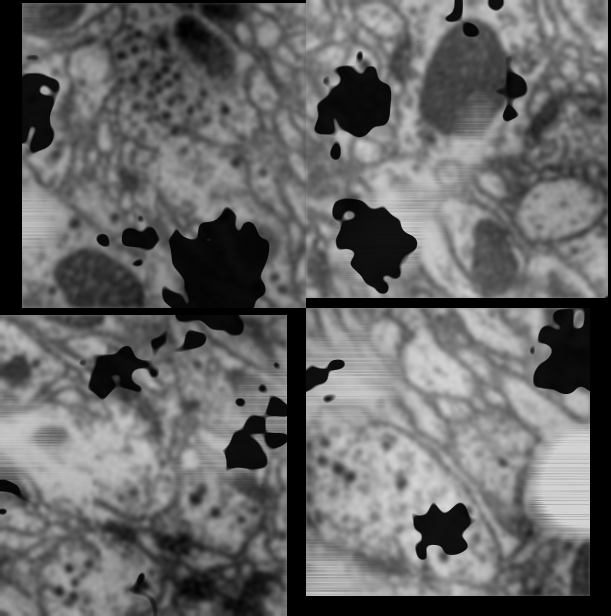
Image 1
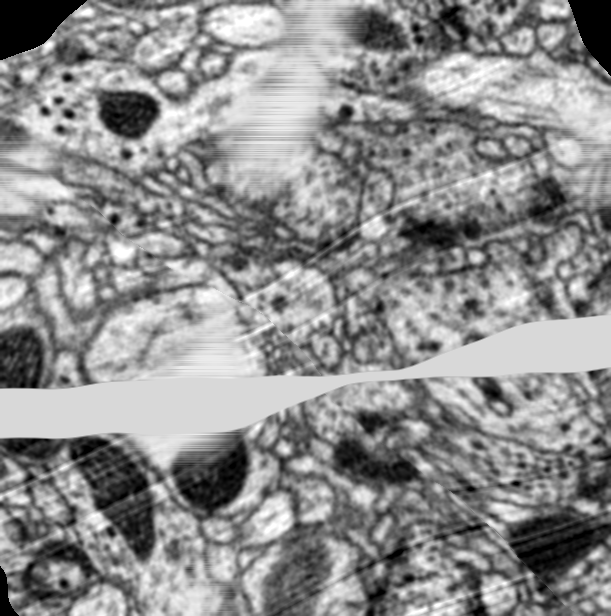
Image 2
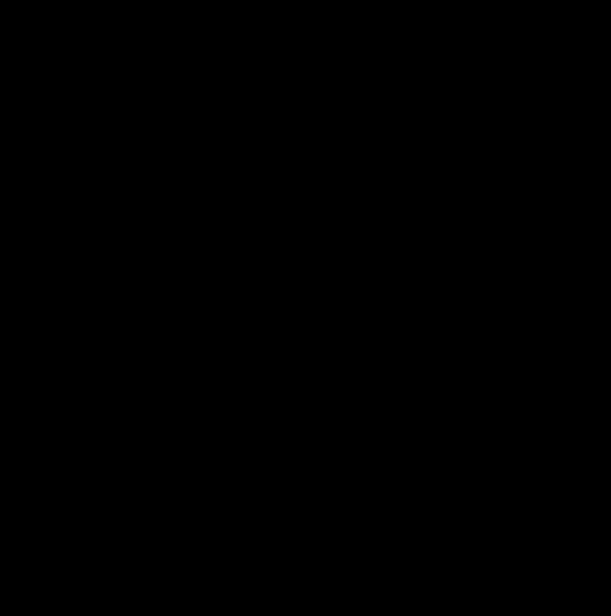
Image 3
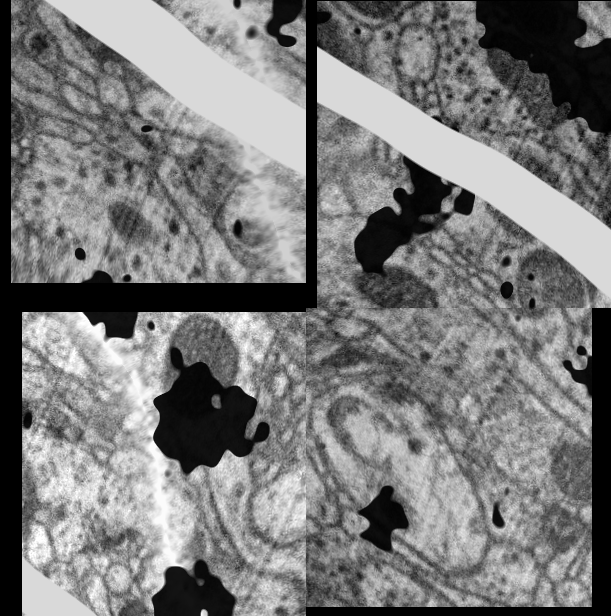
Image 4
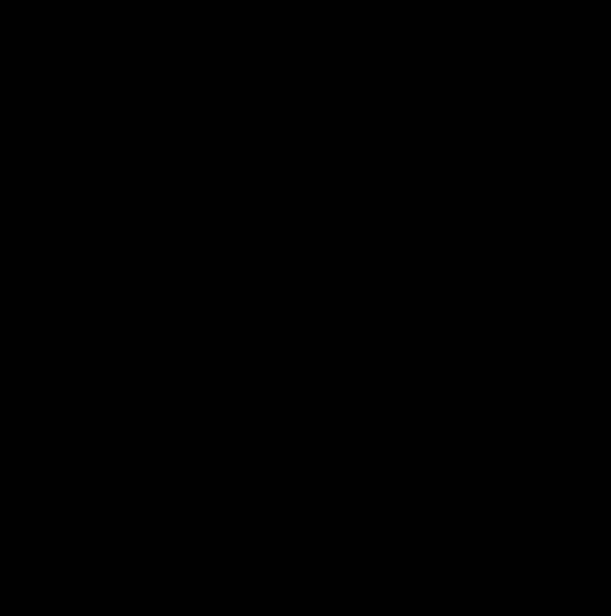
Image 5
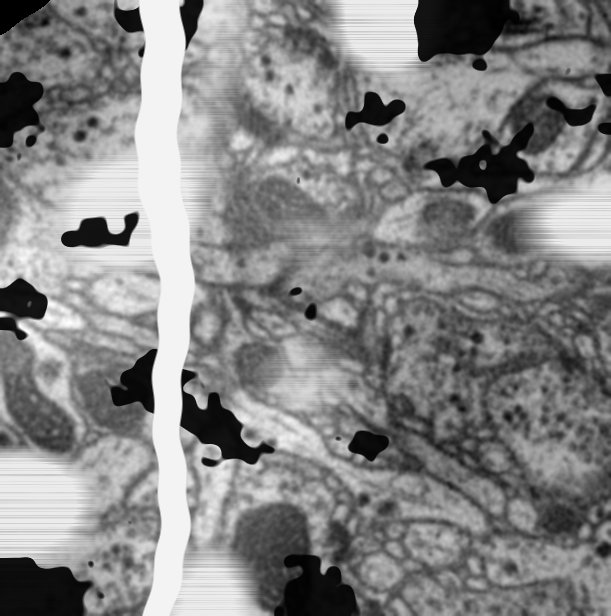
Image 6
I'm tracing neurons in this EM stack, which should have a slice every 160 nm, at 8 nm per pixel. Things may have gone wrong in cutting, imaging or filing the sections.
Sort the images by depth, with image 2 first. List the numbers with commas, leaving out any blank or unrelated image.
2, 4, 1, 6

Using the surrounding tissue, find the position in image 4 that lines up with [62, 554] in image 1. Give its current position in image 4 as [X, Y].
[361, 550]

